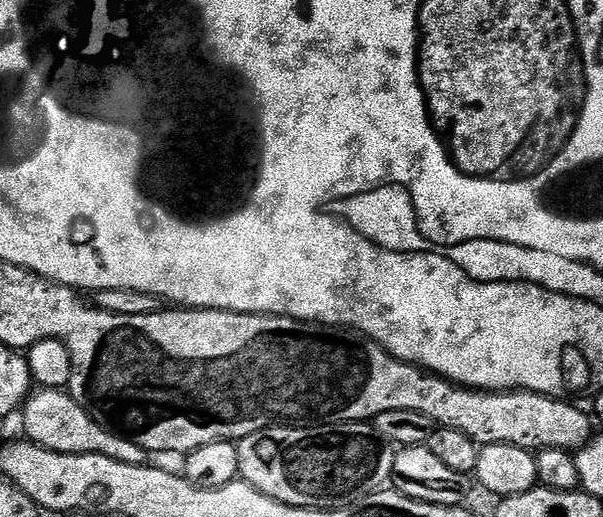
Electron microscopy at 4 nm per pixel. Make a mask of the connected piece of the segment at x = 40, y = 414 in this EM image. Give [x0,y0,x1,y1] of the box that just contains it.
[19,389,186,477]

